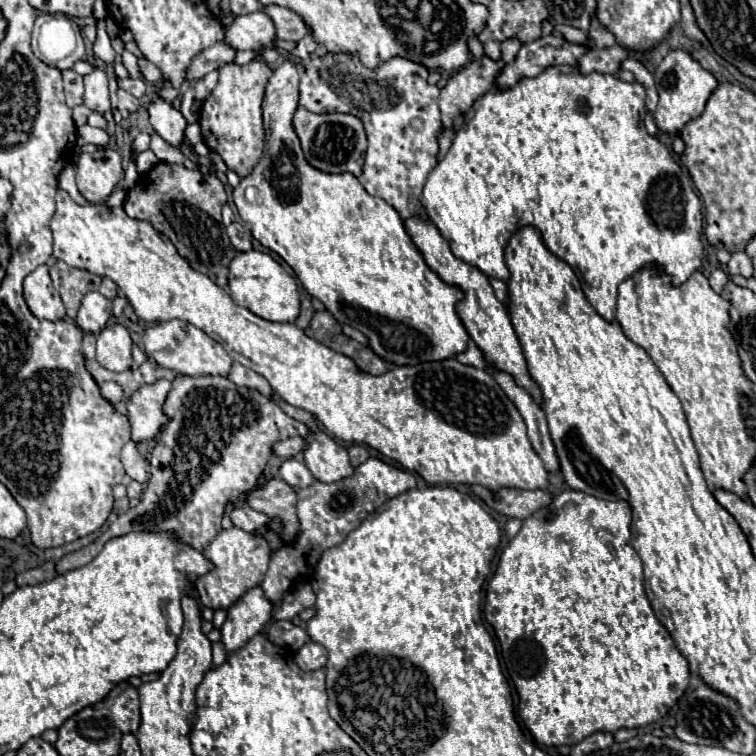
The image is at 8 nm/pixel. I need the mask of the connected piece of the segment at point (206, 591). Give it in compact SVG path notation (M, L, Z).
M238 526L228 530L220 530L218 536L204 548L204 558L212 560L212 570L196 580L196 592L200 602L208 608L230 608L248 588L254 588L262 582L268 560L270 560L270 544L264 536L244 532Z

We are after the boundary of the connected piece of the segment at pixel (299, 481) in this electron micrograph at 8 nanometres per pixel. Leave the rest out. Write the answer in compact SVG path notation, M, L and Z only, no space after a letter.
M290 458L286 462L282 462L280 466L280 476L286 484L290 484L292 488L306 488L306 486L312 486L314 484L314 476L310 474L310 470L306 470L306 464L296 460L296 458Z

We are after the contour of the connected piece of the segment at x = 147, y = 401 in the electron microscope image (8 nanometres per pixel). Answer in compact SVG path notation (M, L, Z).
M158 380L150 388L140 388L128 400L134 442L150 440L160 432L160 428L166 422L166 416L162 414L162 404L164 404L166 394L171 387L170 380Z

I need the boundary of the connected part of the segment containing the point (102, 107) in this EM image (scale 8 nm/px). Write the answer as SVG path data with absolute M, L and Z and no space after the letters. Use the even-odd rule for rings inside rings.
M94 66L90 74L84 76L84 104L92 108L94 112L104 114L110 108L110 90L108 90L108 76L106 70L100 66Z

